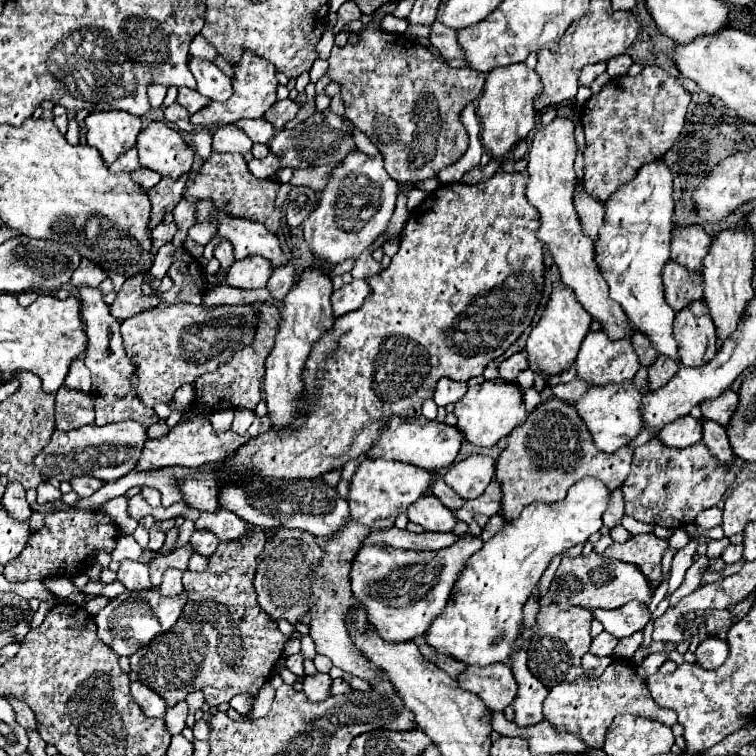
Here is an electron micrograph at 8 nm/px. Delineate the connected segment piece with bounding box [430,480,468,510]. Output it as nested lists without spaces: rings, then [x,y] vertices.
[[[436,480],[436,484],[432,484],[432,494],[436,494],[442,502],[444,502],[444,506],[448,506],[450,510],[458,510],[458,508],[462,508],[468,500],[464,500],[464,498],[460,498],[444,480]]]

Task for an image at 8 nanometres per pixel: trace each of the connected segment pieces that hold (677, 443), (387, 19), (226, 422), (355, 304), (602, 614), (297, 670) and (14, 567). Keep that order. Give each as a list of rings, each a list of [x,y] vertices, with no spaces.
[[[682,416],[676,418],[674,422],[666,424],[660,432],[658,432],[658,440],[666,446],[674,446],[674,448],[686,448],[692,446],[700,440],[702,434],[702,426],[700,420],[692,418],[692,416]]]
[[[386,14],[382,16],[382,20],[380,22],[380,28],[387,32],[396,32],[396,34],[404,34],[406,32],[406,22],[404,20],[400,20],[400,18],[396,18],[396,16],[392,16],[392,14]]]
[[[218,410],[210,416],[210,422],[216,430],[230,430],[234,418],[234,410]]]
[[[354,280],[350,284],[344,284],[340,290],[332,294],[334,316],[342,316],[352,310],[358,310],[368,294],[370,294],[370,286],[366,280]]]
[[[628,602],[616,610],[592,610],[592,616],[602,622],[604,630],[616,638],[626,638],[636,630],[642,630],[648,620],[650,612],[642,602]]]
[[[302,654],[288,656],[288,658],[286,658],[286,668],[288,668],[290,672],[294,672],[296,676],[302,676],[302,674],[304,674],[304,656],[302,656]]]
[[[54,502],[56,512],[44,518],[46,526],[42,530],[32,532],[28,538],[28,546],[16,558],[16,562],[8,562],[4,568],[4,576],[10,582],[26,582],[26,580],[44,580],[56,572],[86,572],[90,562],[94,560],[96,550],[112,552],[116,544],[116,524],[104,514],[90,508],[72,508],[64,502]]]

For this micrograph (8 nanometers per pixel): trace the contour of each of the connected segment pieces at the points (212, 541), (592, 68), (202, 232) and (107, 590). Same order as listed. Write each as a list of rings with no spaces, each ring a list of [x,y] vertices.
[[[194,530],[190,542],[192,542],[192,546],[196,546],[196,552],[198,554],[210,556],[216,550],[216,546],[218,546],[220,540],[210,530]]]
[[[604,62],[584,66],[582,72],[580,72],[580,84],[582,84],[582,86],[590,86],[590,84],[592,84],[604,70],[606,70],[606,64],[604,64]]]
[[[202,222],[202,224],[196,224],[188,230],[188,236],[198,244],[208,244],[214,234],[216,234],[216,224],[214,222]]]
[[[114,580],[114,582],[110,582],[110,584],[104,586],[102,596],[106,596],[106,598],[116,598],[116,596],[120,596],[122,592],[126,592],[126,586],[124,586],[120,580]]]

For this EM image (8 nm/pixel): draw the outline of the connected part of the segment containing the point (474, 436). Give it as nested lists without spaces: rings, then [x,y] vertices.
[[[502,378],[496,380],[486,380],[480,386],[470,386],[468,392],[458,400],[456,408],[454,408],[456,416],[458,416],[458,428],[464,432],[464,438],[476,446],[494,446],[502,436],[510,434],[514,426],[518,426],[524,418],[526,418],[526,408],[522,402],[522,390],[518,388],[516,382],[504,382]]]

